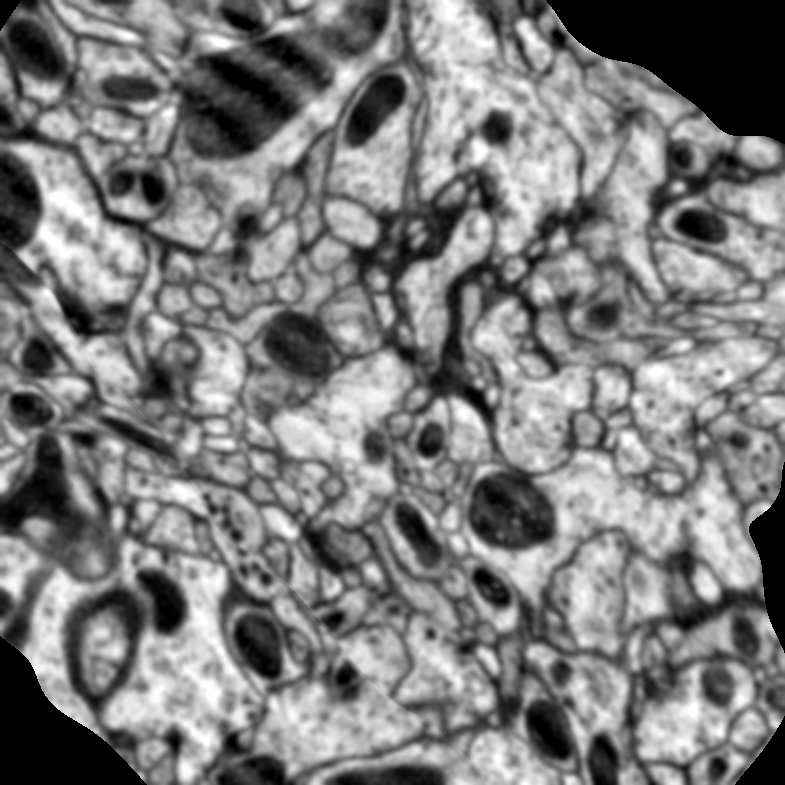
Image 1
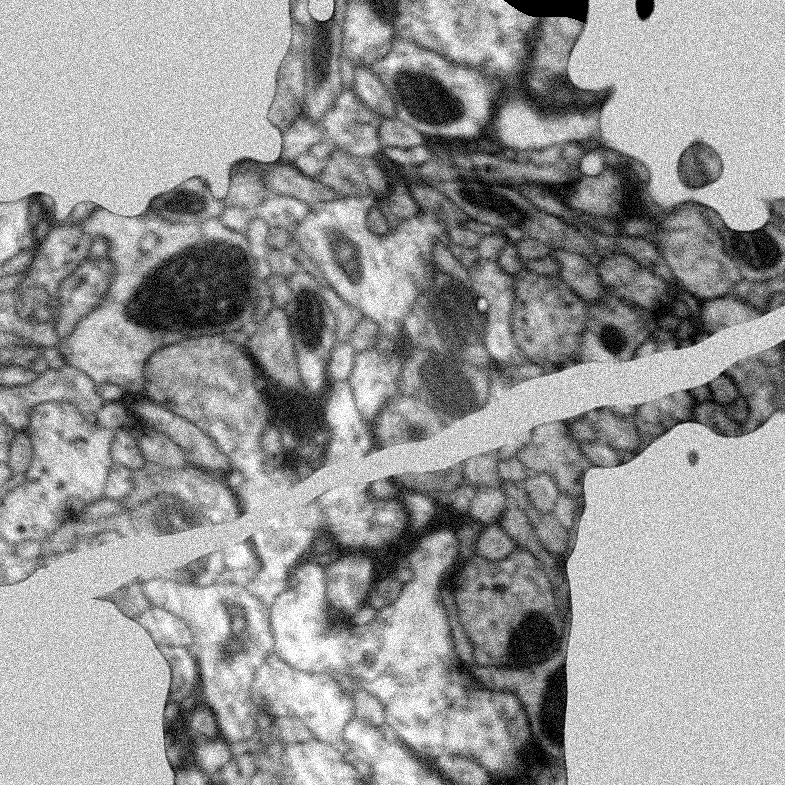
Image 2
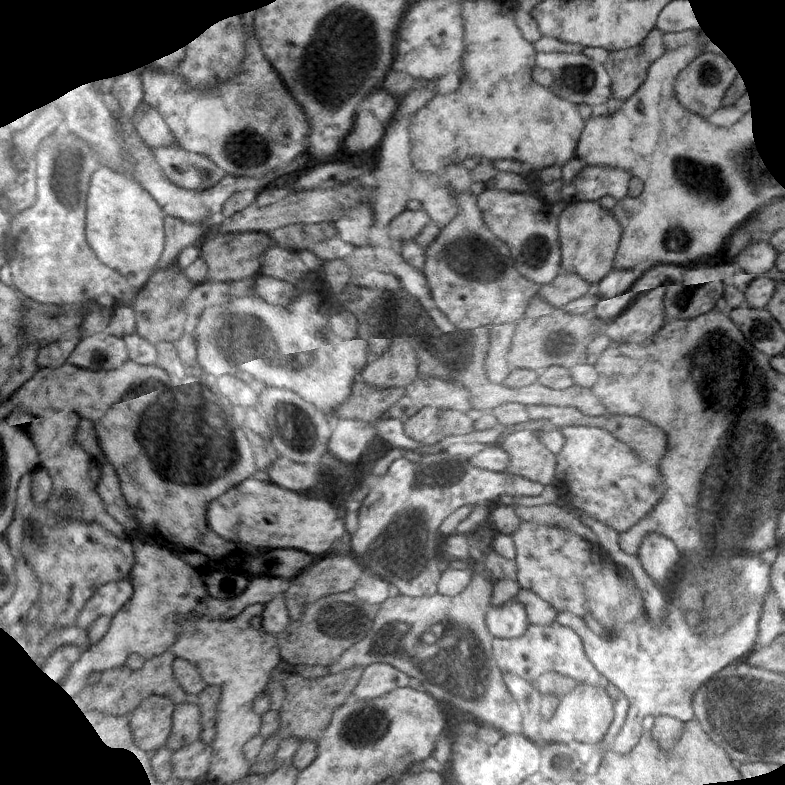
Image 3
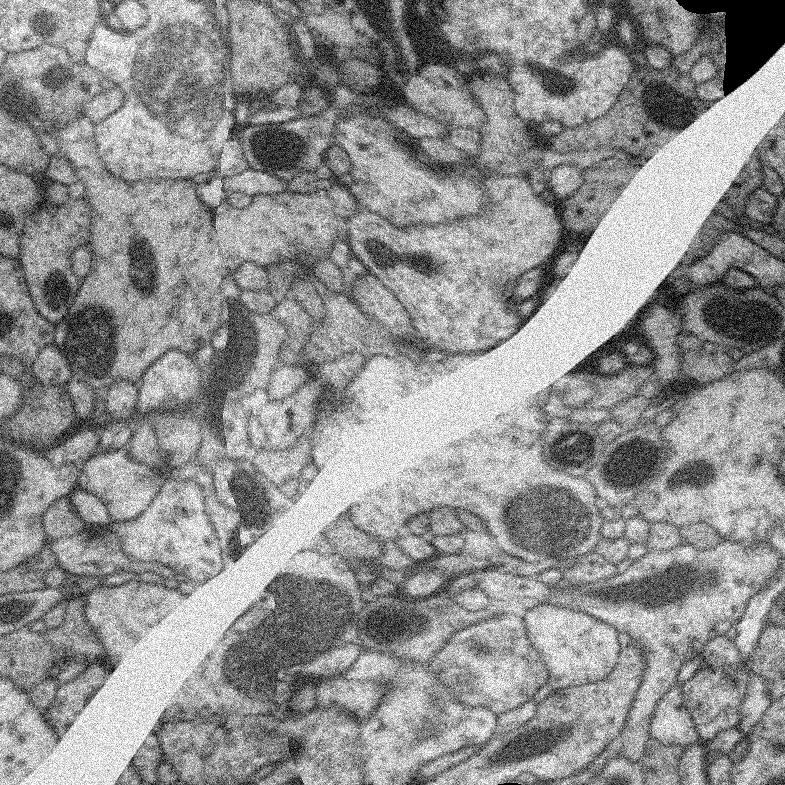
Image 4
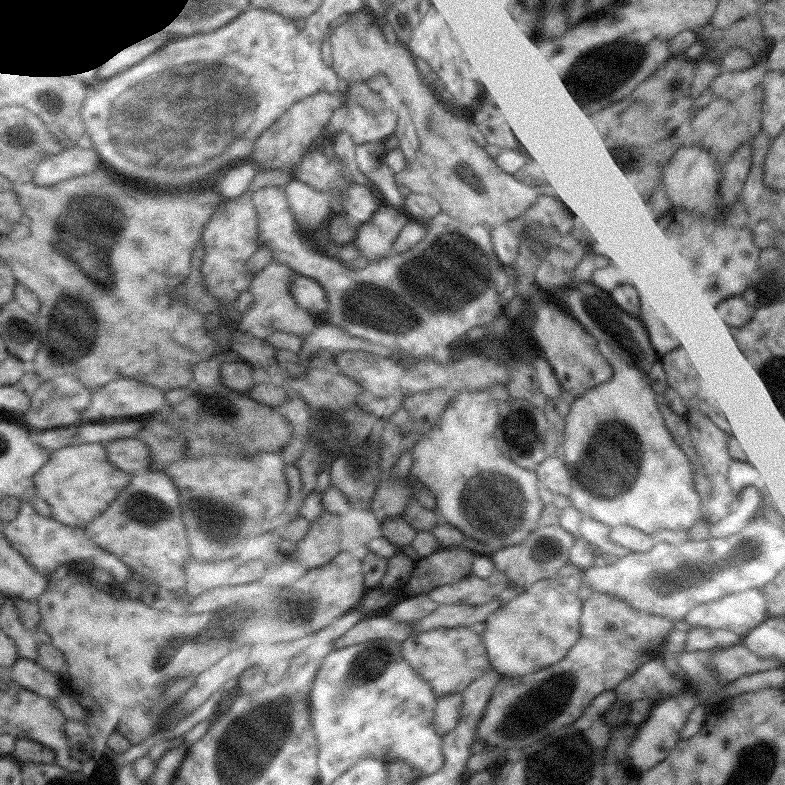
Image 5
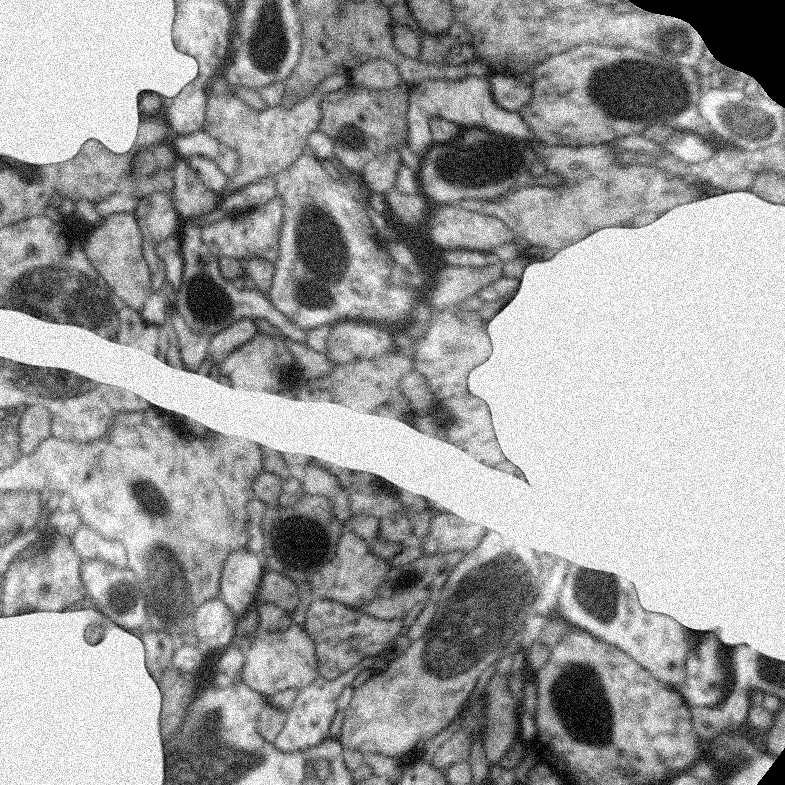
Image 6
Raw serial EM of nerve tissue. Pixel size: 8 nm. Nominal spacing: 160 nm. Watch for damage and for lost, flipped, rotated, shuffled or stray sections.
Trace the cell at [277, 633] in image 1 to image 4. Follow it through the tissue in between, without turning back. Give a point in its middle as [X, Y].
[420, 723]

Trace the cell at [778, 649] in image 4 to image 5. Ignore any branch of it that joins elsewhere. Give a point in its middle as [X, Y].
[741, 613]

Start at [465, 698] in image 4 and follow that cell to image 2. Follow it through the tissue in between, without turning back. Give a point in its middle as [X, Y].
[371, 92]

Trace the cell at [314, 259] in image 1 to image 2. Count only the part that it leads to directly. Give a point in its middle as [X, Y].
[488, 505]

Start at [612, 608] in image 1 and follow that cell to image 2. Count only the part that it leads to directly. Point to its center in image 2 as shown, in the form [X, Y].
[82, 290]

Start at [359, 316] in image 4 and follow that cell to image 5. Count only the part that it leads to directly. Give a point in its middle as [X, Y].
[344, 429]

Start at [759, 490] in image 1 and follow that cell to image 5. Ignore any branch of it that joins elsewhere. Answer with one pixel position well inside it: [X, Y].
[752, 206]

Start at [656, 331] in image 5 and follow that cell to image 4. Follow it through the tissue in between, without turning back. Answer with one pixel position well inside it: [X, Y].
[737, 251]

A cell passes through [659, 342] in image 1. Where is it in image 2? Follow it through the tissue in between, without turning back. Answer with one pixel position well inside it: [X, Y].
[209, 494]

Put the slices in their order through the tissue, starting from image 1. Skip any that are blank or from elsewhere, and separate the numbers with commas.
1, 2, 3, 5, 6, 4

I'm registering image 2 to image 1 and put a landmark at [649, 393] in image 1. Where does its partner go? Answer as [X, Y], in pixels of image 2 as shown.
[93, 454]

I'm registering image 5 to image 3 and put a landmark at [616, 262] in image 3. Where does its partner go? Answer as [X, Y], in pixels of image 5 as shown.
[65, 447]

